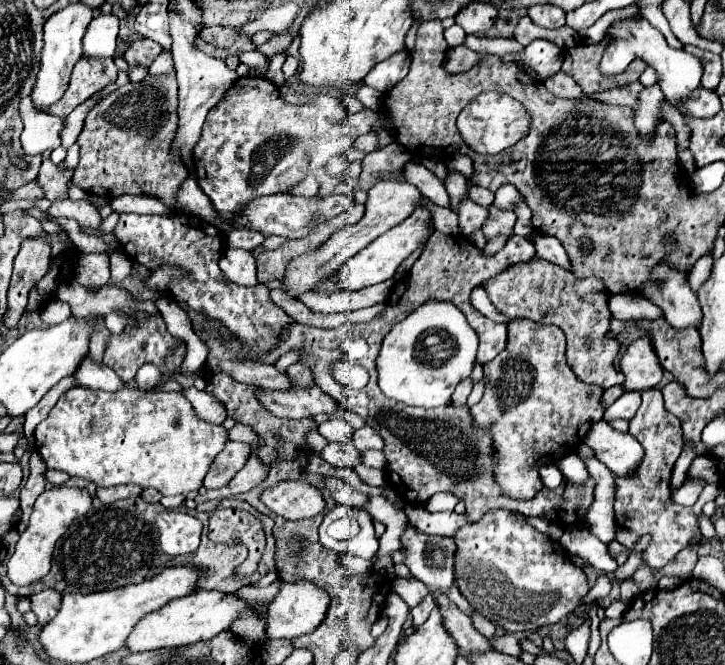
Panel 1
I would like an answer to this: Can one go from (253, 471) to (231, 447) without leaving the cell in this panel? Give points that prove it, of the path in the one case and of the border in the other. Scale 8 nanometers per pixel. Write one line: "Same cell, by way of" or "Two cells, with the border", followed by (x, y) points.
Two cells, with the border (208, 490), (221, 488), (229, 483), (245, 466), (248, 458)

